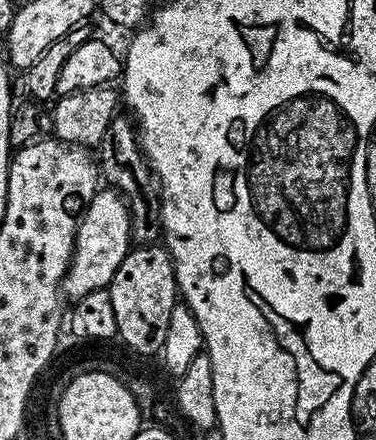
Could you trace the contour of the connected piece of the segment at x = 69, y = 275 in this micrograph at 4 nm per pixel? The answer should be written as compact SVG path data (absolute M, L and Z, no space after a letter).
M109 187L102 188L90 199L77 222L75 248L63 280L64 296L76 299L96 289L106 288L130 248L129 210L120 192Z

